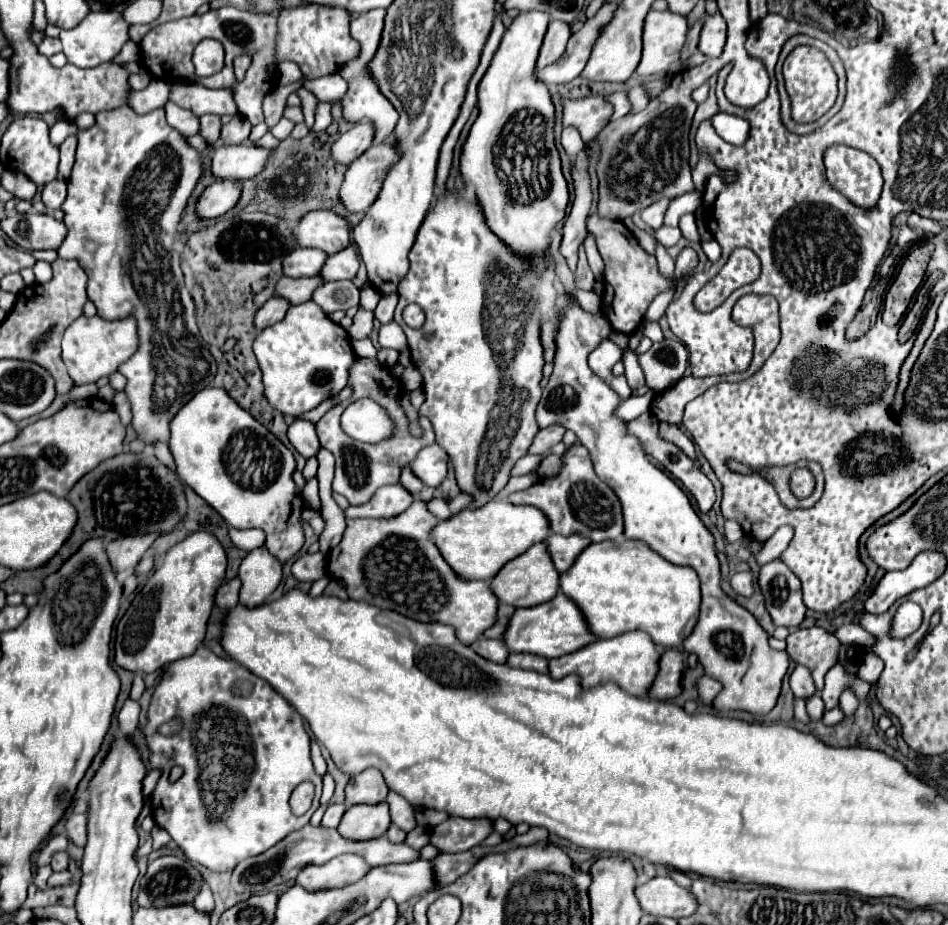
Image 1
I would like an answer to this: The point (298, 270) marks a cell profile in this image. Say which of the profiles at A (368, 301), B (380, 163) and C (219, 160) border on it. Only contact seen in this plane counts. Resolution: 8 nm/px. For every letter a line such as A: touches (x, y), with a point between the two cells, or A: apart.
A: apart
B: apart
C: apart

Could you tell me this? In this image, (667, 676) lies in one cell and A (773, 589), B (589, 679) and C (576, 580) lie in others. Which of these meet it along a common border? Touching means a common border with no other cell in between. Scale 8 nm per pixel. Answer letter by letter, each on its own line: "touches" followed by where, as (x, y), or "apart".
A: apart
B: touches (657, 672)
C: touches (672, 648)

